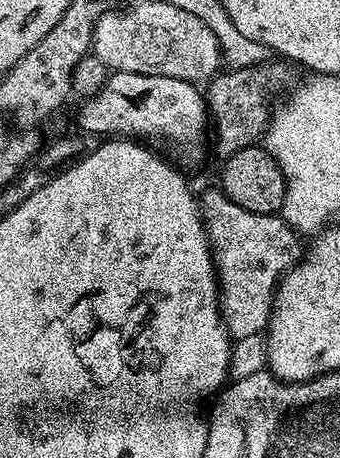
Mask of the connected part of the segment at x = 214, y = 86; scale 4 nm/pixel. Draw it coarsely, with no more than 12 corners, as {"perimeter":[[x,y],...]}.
{"perimeter":[[288,62],[234,67],[204,96],[218,160],[264,136]]}

